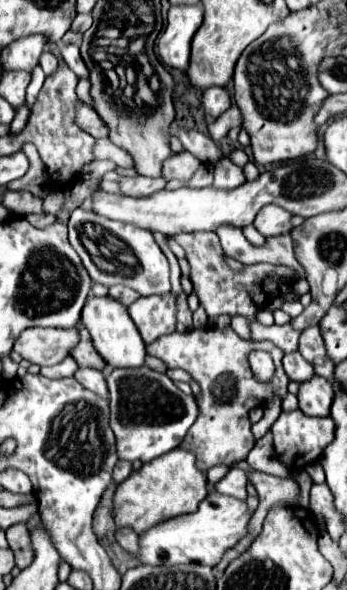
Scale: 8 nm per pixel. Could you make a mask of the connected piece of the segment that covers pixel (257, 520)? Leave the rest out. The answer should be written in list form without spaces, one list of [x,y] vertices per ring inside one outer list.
[[[250,469],[250,471],[246,471],[246,479],[248,479],[248,483],[252,483],[254,489],[258,491],[260,505],[258,505],[256,513],[252,515],[252,519],[250,519],[250,523],[248,523],[248,531],[250,531],[250,533],[246,533],[246,537],[242,537],[242,539],[222,557],[222,560],[216,566],[217,571],[220,573],[226,569],[232,559],[236,559],[244,549],[248,549],[250,543],[258,537],[258,533],[262,531],[264,517],[266,517],[266,513],[268,513],[270,507],[274,507],[274,505],[296,505],[296,501],[298,501],[298,483],[296,483],[292,477],[280,479],[280,477],[274,477],[274,475],[268,475],[268,473]]]

